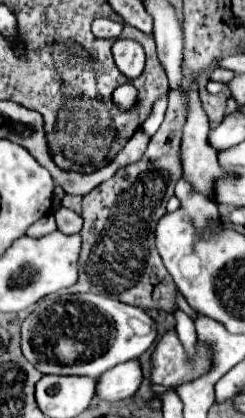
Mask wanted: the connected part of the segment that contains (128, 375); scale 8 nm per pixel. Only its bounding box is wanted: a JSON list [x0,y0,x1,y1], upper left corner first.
[95,359,141,401]

